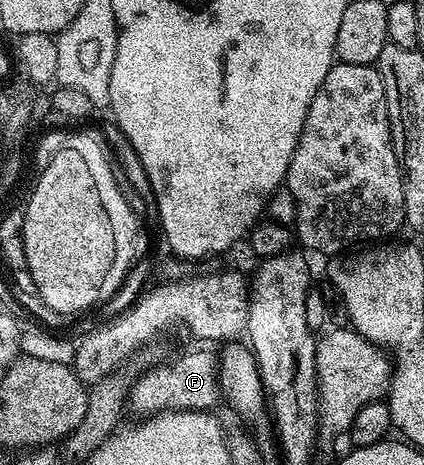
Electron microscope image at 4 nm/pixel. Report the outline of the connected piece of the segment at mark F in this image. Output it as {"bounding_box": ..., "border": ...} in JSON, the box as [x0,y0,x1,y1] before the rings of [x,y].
{"bounding_box":[129,351,220,417],"border":[[[187,351],[172,361],[171,367],[163,363],[152,371],[147,371],[139,380],[132,382],[129,387],[129,407],[136,411],[136,416],[146,417],[156,415],[159,411],[206,411],[212,410],[215,402],[220,402],[219,390],[219,360],[216,352],[211,351]]]}

